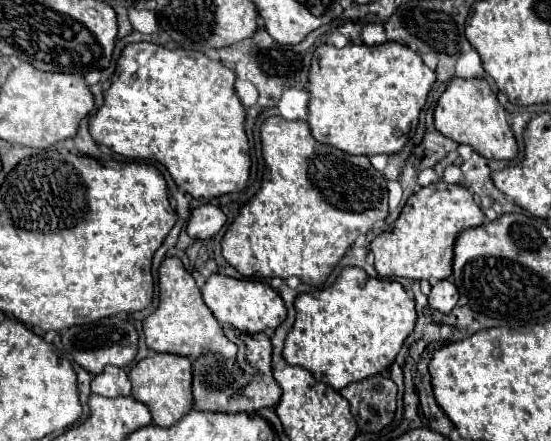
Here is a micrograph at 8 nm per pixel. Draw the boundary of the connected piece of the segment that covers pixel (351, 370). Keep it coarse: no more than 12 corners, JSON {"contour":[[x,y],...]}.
{"contour":[[345,267],[299,295],[283,359],[341,391],[417,325],[399,281]]}

